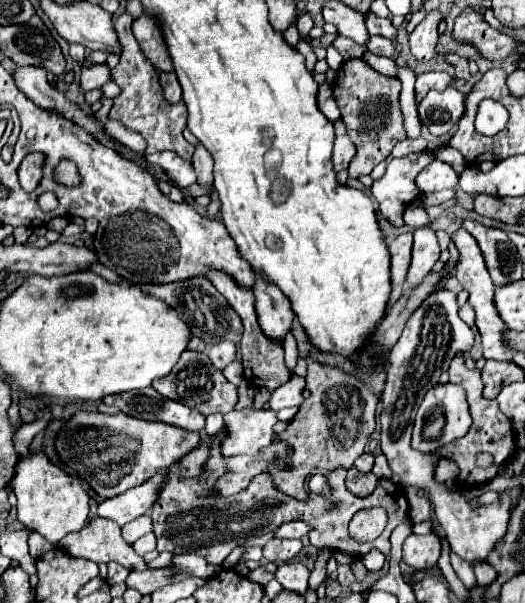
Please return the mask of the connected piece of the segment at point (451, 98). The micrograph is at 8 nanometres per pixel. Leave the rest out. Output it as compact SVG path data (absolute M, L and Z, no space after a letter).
M455 87L427 93L419 107L419 117L431 135L447 135L465 113L465 95Z

